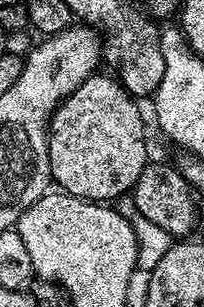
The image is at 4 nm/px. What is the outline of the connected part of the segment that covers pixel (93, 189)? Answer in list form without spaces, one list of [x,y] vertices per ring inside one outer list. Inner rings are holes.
[[[95,72],[84,80],[74,92],[62,101],[50,117],[50,177],[59,191],[77,198],[86,198],[89,202],[109,203],[110,198],[121,194],[129,195],[134,189],[140,172],[144,172],[146,155],[146,122],[142,119],[142,110],[133,94],[129,94],[109,73]]]

